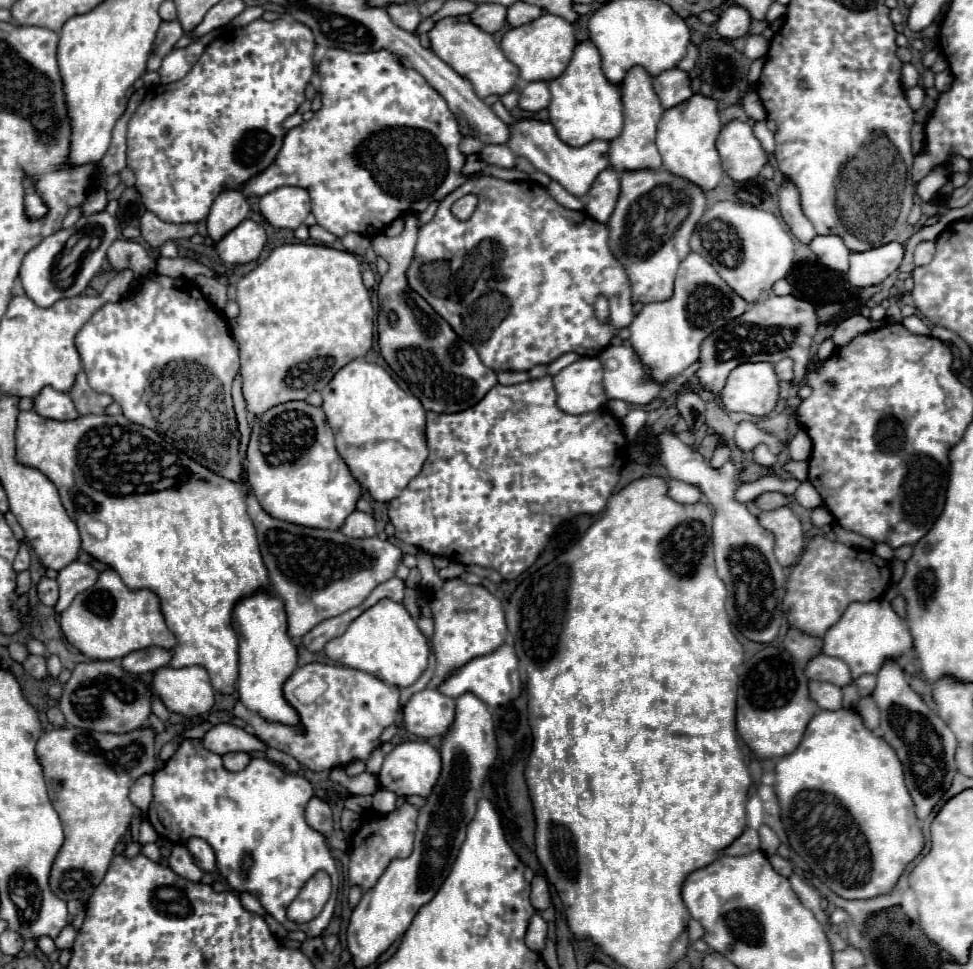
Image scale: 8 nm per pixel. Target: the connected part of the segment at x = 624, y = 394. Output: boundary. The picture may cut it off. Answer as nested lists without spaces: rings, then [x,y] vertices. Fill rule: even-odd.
[[[609,345],[599,361],[603,365],[603,387],[609,399],[621,399],[635,405],[647,405],[657,399],[663,385],[645,381],[645,369],[635,361],[631,347]]]

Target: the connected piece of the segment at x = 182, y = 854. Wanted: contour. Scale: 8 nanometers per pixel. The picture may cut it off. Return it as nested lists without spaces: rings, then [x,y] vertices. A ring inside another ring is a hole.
[[[175,845],[173,847],[171,857],[169,857],[169,867],[177,875],[181,875],[183,879],[189,879],[189,881],[201,881],[201,877],[203,877],[203,871],[193,863],[185,845]]]

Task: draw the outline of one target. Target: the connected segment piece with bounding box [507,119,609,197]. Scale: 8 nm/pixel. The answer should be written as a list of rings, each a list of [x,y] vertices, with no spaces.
[[[535,119],[517,121],[511,127],[511,141],[507,143],[507,147],[515,155],[527,157],[539,171],[549,175],[553,181],[561,183],[575,197],[583,197],[591,189],[595,177],[603,169],[607,169],[607,165],[609,165],[609,159],[607,159],[609,157],[609,143],[607,141],[591,141],[583,147],[571,147],[571,145],[565,145],[557,137],[551,123],[541,123]]]

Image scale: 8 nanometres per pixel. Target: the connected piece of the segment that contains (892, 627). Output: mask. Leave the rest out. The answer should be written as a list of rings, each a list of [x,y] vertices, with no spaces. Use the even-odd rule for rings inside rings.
[[[875,599],[869,603],[851,603],[847,607],[847,613],[839,619],[839,625],[833,625],[827,631],[827,637],[823,637],[823,653],[829,657],[837,657],[845,661],[851,667],[853,677],[859,677],[863,673],[877,673],[885,661],[907,655],[913,651],[913,637],[907,629],[907,623],[897,617],[897,613],[891,609],[889,601]]]

